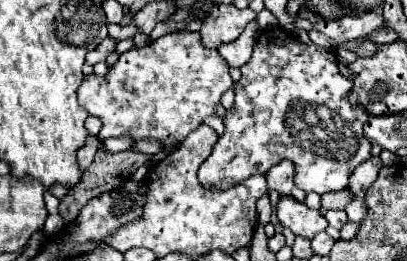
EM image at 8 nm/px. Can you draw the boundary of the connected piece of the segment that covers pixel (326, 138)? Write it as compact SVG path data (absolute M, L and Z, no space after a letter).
M274 28L270 30L270 34L262 34L258 36L256 44L254 44L254 52L252 52L252 58L240 68L242 72L242 78L236 82L236 102L234 106L226 112L224 116L224 134L220 136L220 140L216 142L214 146L214 152L210 154L210 158L200 166L200 172L198 172L198 178L204 186L210 186L210 188L216 188L216 190L224 190L226 186L232 186L234 182L242 182L254 174L266 174L272 166L276 166L278 162L282 160L292 160L296 164L296 186L302 188L304 192L316 192L316 194L324 194L324 192L338 192L338 190L346 190L348 188L348 180L350 180L350 174L354 172L356 166L360 166L362 162L366 162L370 158L370 142L364 138L364 132L362 132L362 126L364 122L368 120L368 114L366 110L360 106L360 104L352 104L348 100L348 92L352 90L352 82L348 78L344 78L340 72L338 72L338 60L336 60L336 52L332 48L322 48L322 46L316 46L312 42L304 44L300 42L298 38L294 38L288 30L284 28Z

